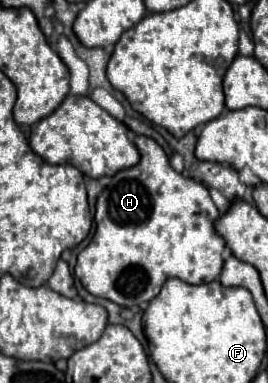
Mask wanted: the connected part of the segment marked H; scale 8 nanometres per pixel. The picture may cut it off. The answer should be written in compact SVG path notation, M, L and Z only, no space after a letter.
M137 135L135 145L141 153L141 161L135 167L123 169L113 175L107 189L99 195L95 235L91 243L79 253L75 265L75 275L89 293L105 297L121 307L149 303L159 293L161 285L171 277L177 277L191 285L215 281L223 267L225 249L225 239L215 231L215 221L221 213L215 207L209 189L199 181L177 173L169 165L169 157L165 155L165 151L153 139Z

